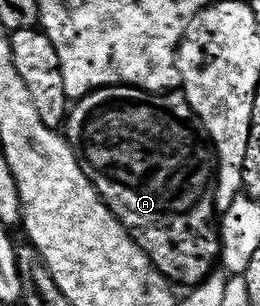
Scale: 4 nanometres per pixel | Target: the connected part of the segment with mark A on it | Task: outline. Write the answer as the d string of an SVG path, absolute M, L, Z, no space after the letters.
M129 85L99 89L71 106L67 129L66 140L82 171L158 272L173 283L203 285L220 261L220 234L214 221L212 225L214 205L209 197L214 185L214 150L183 92L144 93Z

